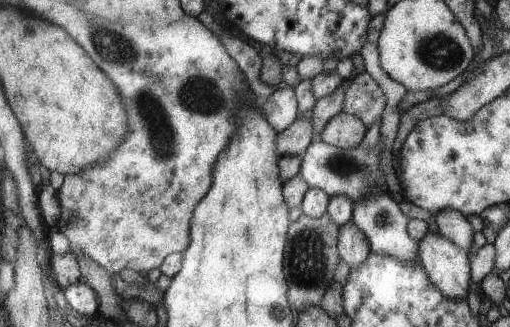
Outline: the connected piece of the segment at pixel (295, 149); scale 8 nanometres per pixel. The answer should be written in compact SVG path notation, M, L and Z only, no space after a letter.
M311 113L300 115L293 125L290 125L285 131L277 133L278 158L304 154L317 139L315 135L311 123Z

